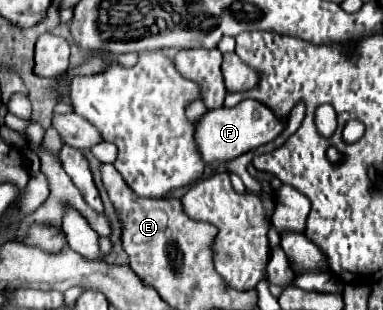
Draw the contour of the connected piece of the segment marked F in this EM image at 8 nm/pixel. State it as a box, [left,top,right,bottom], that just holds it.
[194,99,286,163]

